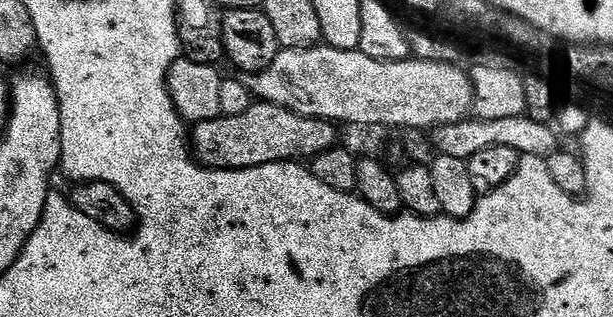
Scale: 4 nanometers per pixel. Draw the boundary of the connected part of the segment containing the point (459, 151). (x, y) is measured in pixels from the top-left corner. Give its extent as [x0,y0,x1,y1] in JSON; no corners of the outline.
[433,116,561,160]

